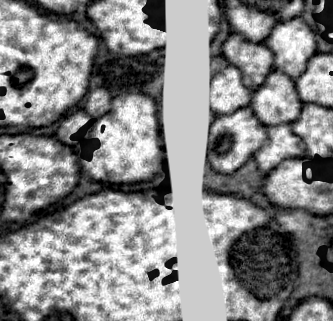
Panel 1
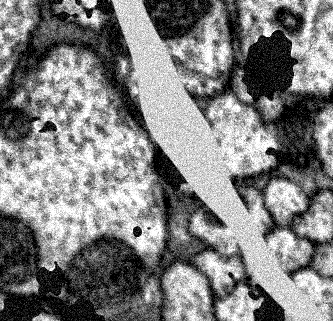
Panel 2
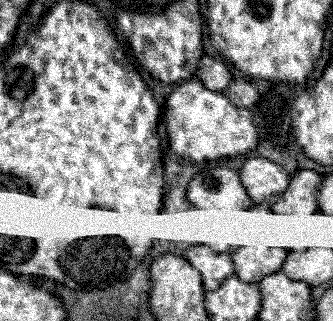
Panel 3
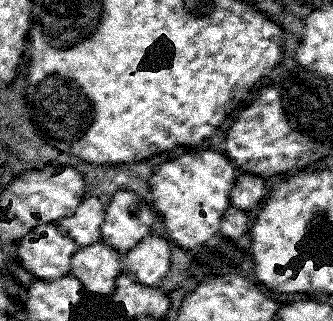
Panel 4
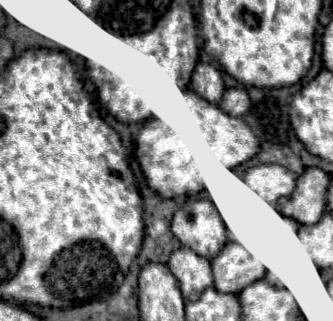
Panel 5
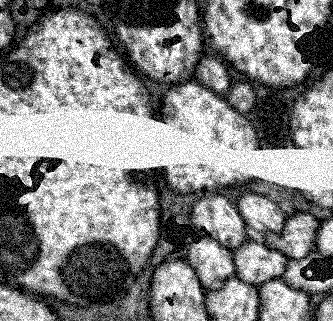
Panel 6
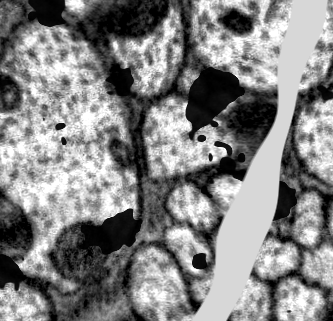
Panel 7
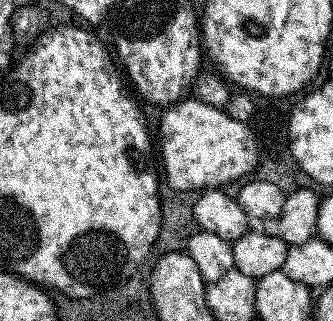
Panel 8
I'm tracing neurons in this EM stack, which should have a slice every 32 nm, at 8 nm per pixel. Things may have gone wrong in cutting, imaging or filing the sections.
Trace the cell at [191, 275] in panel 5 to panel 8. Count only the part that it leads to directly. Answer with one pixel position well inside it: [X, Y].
[214, 255]

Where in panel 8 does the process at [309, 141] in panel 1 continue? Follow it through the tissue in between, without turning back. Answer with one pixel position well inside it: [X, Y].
[233, 301]

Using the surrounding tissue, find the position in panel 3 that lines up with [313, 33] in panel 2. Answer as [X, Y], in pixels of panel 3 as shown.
[284, 17]

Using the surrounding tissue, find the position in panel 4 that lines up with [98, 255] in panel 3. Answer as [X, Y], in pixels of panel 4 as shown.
[66, 112]

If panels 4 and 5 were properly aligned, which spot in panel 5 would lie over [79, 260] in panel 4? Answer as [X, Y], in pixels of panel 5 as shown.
[225, 284]

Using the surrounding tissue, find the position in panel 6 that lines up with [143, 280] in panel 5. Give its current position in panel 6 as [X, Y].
[156, 279]

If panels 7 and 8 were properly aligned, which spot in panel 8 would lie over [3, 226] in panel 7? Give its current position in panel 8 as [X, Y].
[13, 229]

